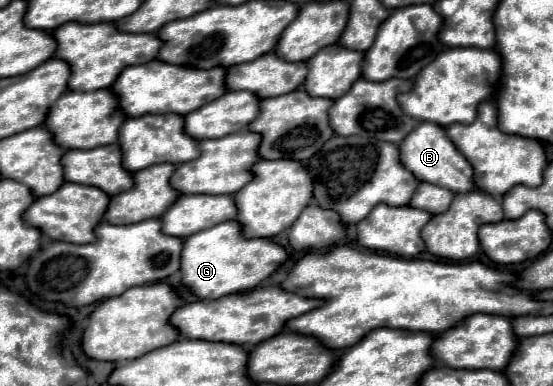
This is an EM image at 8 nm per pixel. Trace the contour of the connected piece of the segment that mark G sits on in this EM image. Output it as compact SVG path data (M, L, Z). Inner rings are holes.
M225 221L183 239L179 273L181 283L197 299L213 301L231 293L253 289L263 279L267 279L285 259L287 253L283 247L269 239L247 239L239 233L239 225L235 225L235 221Z

